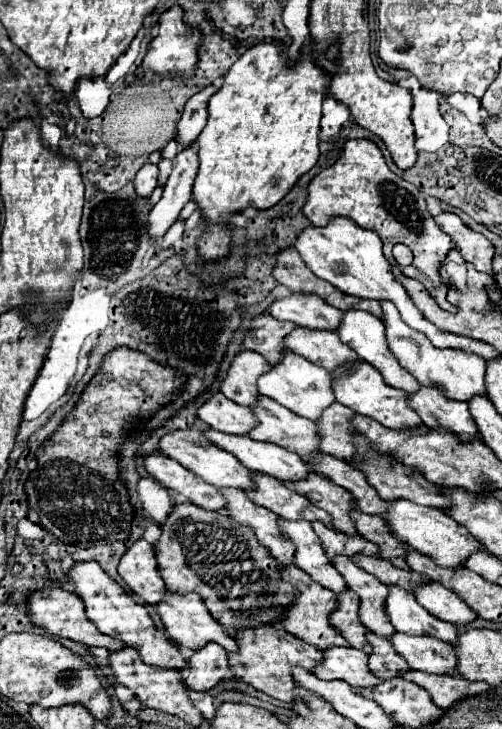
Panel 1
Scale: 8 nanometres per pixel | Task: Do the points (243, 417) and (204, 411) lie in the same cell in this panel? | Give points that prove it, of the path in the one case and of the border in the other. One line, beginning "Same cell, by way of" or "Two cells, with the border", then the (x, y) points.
Same cell, by way of (237, 413)

